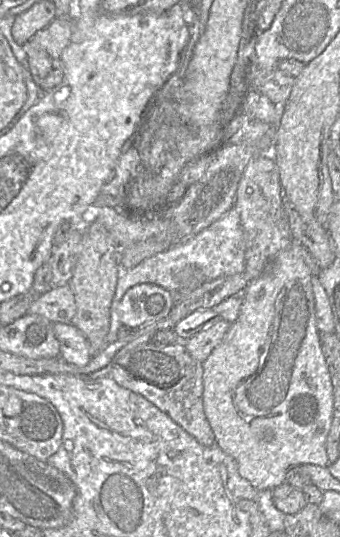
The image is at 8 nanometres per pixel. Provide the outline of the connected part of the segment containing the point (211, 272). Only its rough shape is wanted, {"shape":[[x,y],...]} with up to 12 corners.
{"shape":[[231,207],[186,241],[122,271],[106,342],[118,339],[118,304],[152,283],[177,298],[179,272],[206,280],[244,269],[246,238]]}

